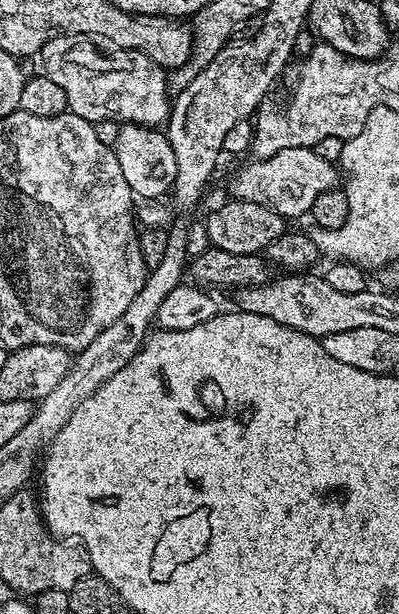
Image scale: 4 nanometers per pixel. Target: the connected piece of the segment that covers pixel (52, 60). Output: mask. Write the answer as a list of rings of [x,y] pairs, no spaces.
[[[60,35],[46,41],[41,50],[42,72],[63,88],[70,112],[92,123],[119,121],[159,127],[166,122],[172,102],[169,77],[157,62],[135,49],[94,53],[83,45],[75,45],[74,40],[74,36]]]

